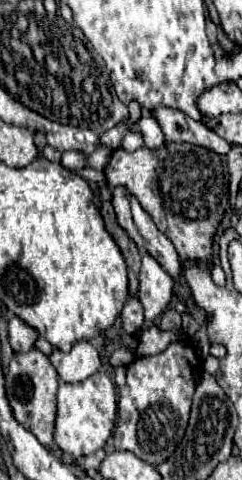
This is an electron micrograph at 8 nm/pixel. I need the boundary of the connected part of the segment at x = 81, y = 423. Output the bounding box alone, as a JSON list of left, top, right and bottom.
[55,372,117,458]

